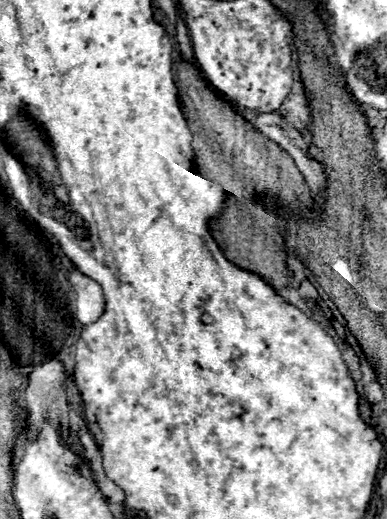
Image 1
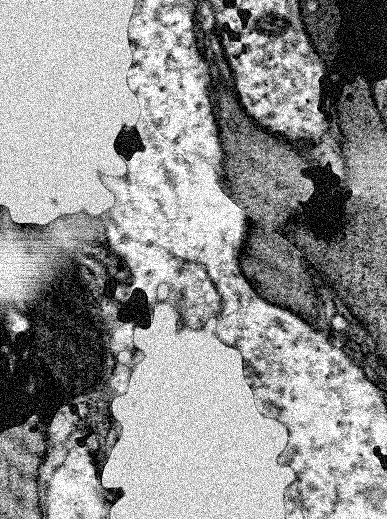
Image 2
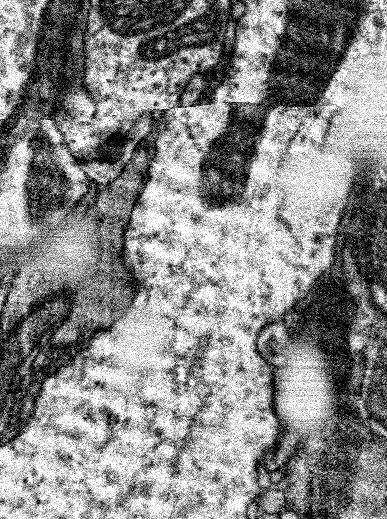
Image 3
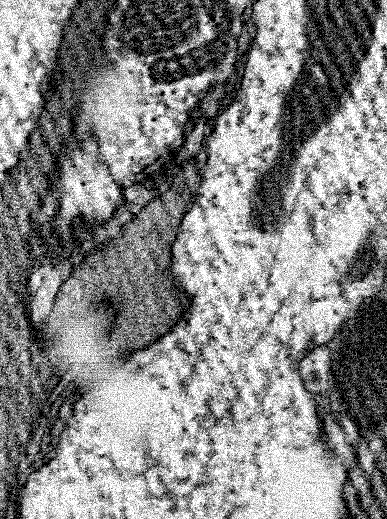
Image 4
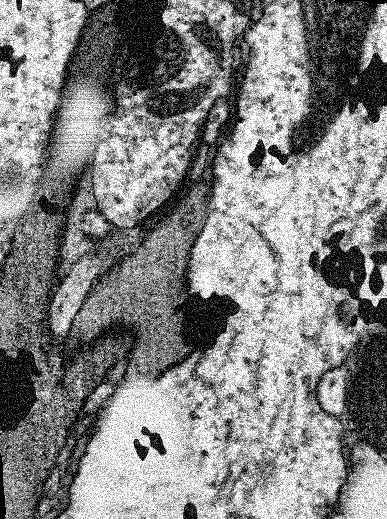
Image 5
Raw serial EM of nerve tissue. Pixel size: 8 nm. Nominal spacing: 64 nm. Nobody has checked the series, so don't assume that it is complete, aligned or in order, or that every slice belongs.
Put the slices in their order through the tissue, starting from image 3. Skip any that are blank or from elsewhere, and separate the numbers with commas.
3, 4, 5, 1, 2

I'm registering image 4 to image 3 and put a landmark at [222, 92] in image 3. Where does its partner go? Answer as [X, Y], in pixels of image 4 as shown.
[231, 118]

